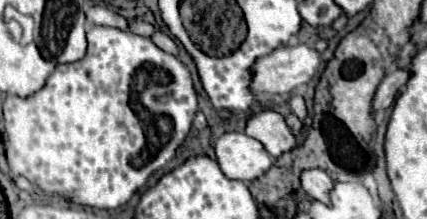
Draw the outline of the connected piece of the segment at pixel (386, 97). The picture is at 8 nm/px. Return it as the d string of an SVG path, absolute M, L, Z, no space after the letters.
M393 69L377 87L377 93L373 97L373 113L379 113L391 107L395 101L395 93L407 83L407 79L409 79L407 69Z

